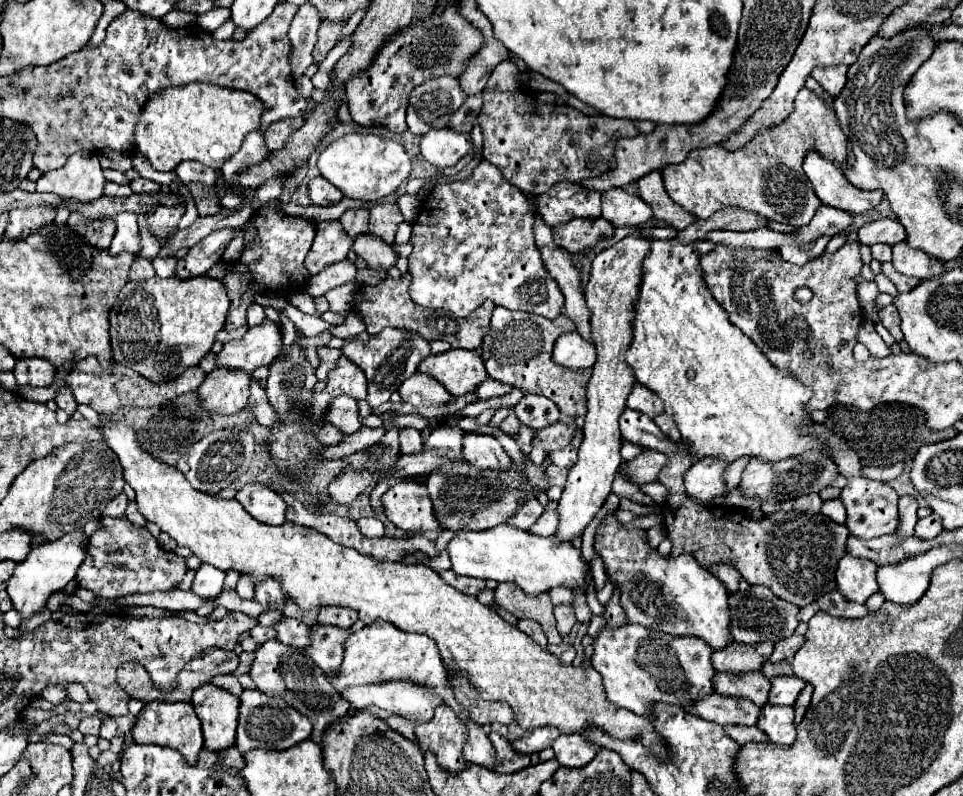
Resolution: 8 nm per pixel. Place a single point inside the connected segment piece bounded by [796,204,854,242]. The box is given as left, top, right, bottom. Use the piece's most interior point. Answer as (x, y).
(829, 221)

